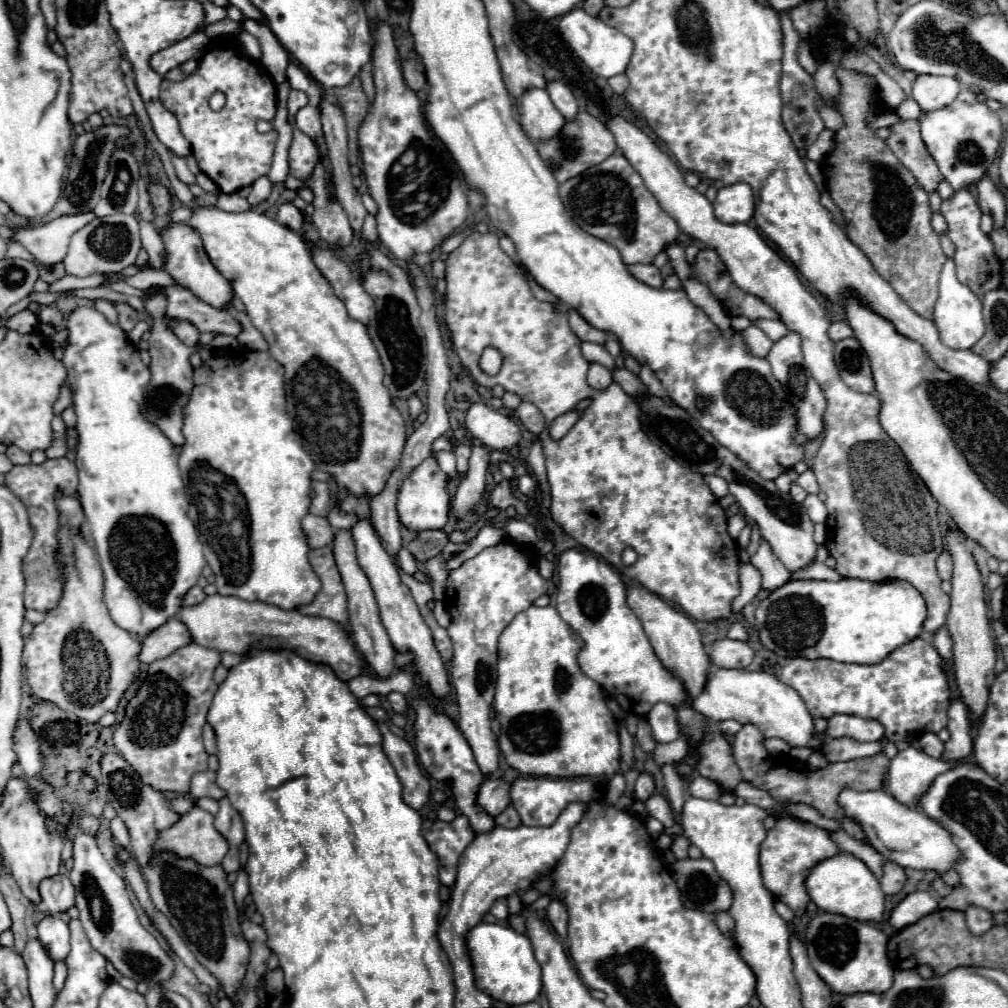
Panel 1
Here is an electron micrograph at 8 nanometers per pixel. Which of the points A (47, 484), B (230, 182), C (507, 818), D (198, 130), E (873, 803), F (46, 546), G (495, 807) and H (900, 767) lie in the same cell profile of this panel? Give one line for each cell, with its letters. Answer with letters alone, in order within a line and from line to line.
A F
B D
C
E
G
H

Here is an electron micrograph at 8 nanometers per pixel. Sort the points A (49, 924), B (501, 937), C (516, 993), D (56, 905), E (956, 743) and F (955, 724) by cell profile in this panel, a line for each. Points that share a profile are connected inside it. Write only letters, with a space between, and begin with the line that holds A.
A
B C
D
E F

